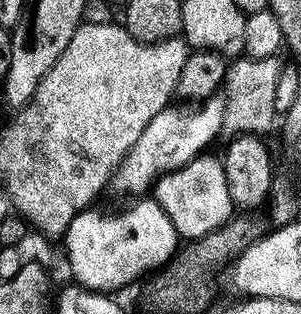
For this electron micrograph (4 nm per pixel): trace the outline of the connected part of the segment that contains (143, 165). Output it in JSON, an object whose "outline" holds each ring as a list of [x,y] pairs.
{"outline":[[[215,94],[205,97],[199,104],[202,104],[199,108],[174,108],[175,106],[167,106],[164,110],[160,110],[160,114],[156,114],[156,118],[152,118],[152,122],[148,122],[148,126],[144,128],[144,134],[140,134],[136,146],[132,146],[132,150],[120,162],[116,173],[116,185],[118,184],[120,191],[138,192],[134,194],[149,193],[153,189],[154,183],[161,176],[177,168],[182,168],[196,157],[203,155],[209,149],[206,147],[217,136],[221,137],[223,135],[222,126],[224,124],[224,110],[226,109],[225,99],[221,95]]]}

